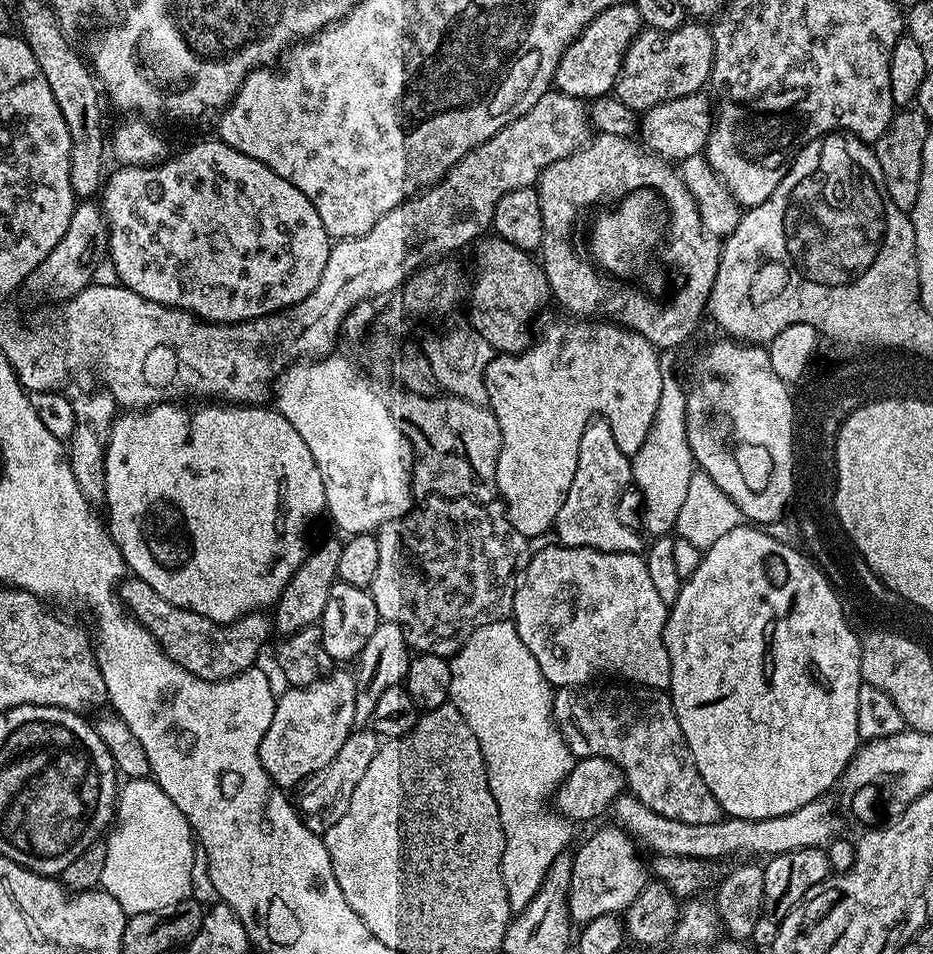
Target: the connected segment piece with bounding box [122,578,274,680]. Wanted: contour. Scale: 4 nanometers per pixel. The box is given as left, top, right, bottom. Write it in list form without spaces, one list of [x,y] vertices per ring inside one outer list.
[[[135,578],[123,581],[122,599],[136,621],[158,637],[168,657],[203,680],[228,680],[253,667],[256,657],[265,651],[268,635],[274,632],[273,621],[269,617],[267,620],[263,611],[248,612],[230,624],[219,624],[194,610],[166,602],[154,586]]]

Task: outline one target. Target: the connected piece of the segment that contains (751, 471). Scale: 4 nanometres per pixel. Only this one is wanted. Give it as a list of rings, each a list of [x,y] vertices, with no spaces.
[[[723,338],[717,344],[712,344],[700,357],[696,360],[696,365],[692,368],[692,385],[686,388],[686,438],[690,442],[690,450],[692,451],[693,461],[706,474],[714,480],[714,482],[730,497],[740,508],[744,514],[745,521],[755,522],[760,526],[772,526],[785,515],[783,505],[785,496],[788,496],[791,477],[789,469],[792,469],[792,460],[789,457],[789,405],[788,401],[792,396],[787,396],[784,391],[788,388],[782,388],[782,378],[778,378],[778,374],[774,374],[774,370],[770,366],[770,358],[768,357],[767,347],[758,344],[745,344],[737,342],[731,338]]]

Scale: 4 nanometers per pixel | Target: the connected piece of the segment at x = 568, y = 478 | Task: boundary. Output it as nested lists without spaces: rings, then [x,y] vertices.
[[[564,318],[568,320],[552,320],[544,329],[539,329],[538,335],[533,339],[529,348],[525,352],[513,352],[511,354],[493,355],[490,366],[486,366],[484,381],[486,382],[486,394],[488,395],[487,407],[492,409],[496,415],[496,421],[500,427],[500,453],[498,454],[498,466],[496,467],[496,490],[499,499],[502,501],[518,534],[535,538],[540,536],[544,531],[551,529],[556,523],[558,510],[562,510],[562,502],[566,502],[566,494],[570,490],[570,482],[574,482],[574,470],[576,469],[576,455],[578,454],[578,442],[586,430],[588,421],[593,419],[597,414],[604,414],[607,410],[608,396],[607,392],[616,392],[621,388],[622,391],[628,392],[632,388],[632,383],[636,380],[636,392],[640,396],[649,396],[649,401],[655,402],[660,397],[660,381],[662,371],[660,372],[660,360],[658,350],[642,334],[631,332],[628,328],[622,328],[619,324],[610,324],[607,322],[593,322],[588,318]]]

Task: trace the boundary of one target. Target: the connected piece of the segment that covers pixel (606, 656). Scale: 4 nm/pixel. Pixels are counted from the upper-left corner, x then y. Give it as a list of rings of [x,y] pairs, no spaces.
[[[544,548],[541,552],[531,553],[528,567],[519,581],[514,606],[512,607],[511,623],[516,625],[518,638],[526,642],[526,650],[534,654],[538,666],[545,678],[552,683],[553,689],[578,688],[593,683],[592,676],[621,676],[621,681],[641,688],[658,688],[667,690],[670,686],[670,658],[664,645],[664,627],[668,617],[669,605],[662,602],[662,597],[654,590],[650,579],[650,570],[646,570],[644,556],[635,552],[599,552],[597,548]]]

